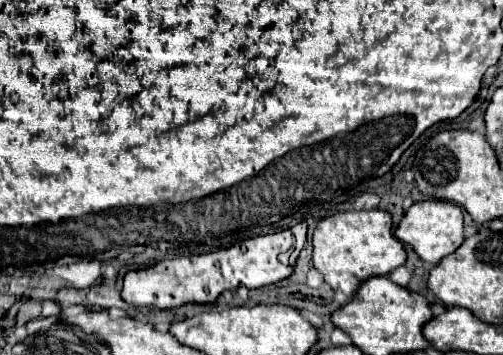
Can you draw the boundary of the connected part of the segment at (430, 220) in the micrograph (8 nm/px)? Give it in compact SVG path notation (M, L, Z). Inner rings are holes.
M435 199L413 203L405 211L401 223L397 225L395 237L401 243L409 243L423 261L437 265L443 257L457 251L465 239L465 235L463 235L463 211L457 203L445 203L445 201L435 201Z

